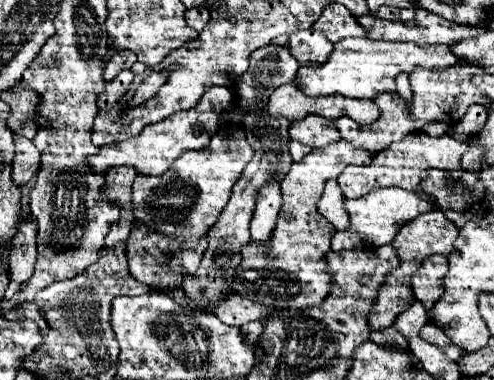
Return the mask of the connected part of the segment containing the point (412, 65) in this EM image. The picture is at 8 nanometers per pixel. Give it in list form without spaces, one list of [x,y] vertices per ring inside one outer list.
[[[343,39],[335,43],[335,49],[329,61],[321,67],[299,67],[297,83],[309,95],[345,95],[345,97],[377,97],[379,93],[397,93],[395,79],[399,73],[411,73],[417,67],[423,69],[449,69],[453,65],[463,63],[449,47],[445,45],[417,45],[409,43],[395,43],[395,41],[371,41],[371,39]]]

